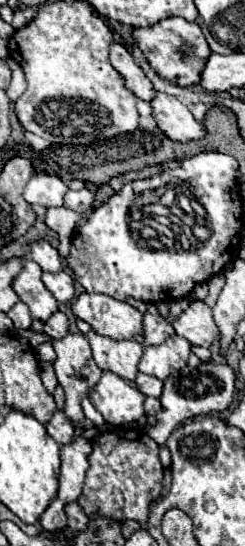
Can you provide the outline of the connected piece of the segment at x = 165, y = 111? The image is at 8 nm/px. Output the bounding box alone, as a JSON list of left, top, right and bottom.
[152,93,206,141]

